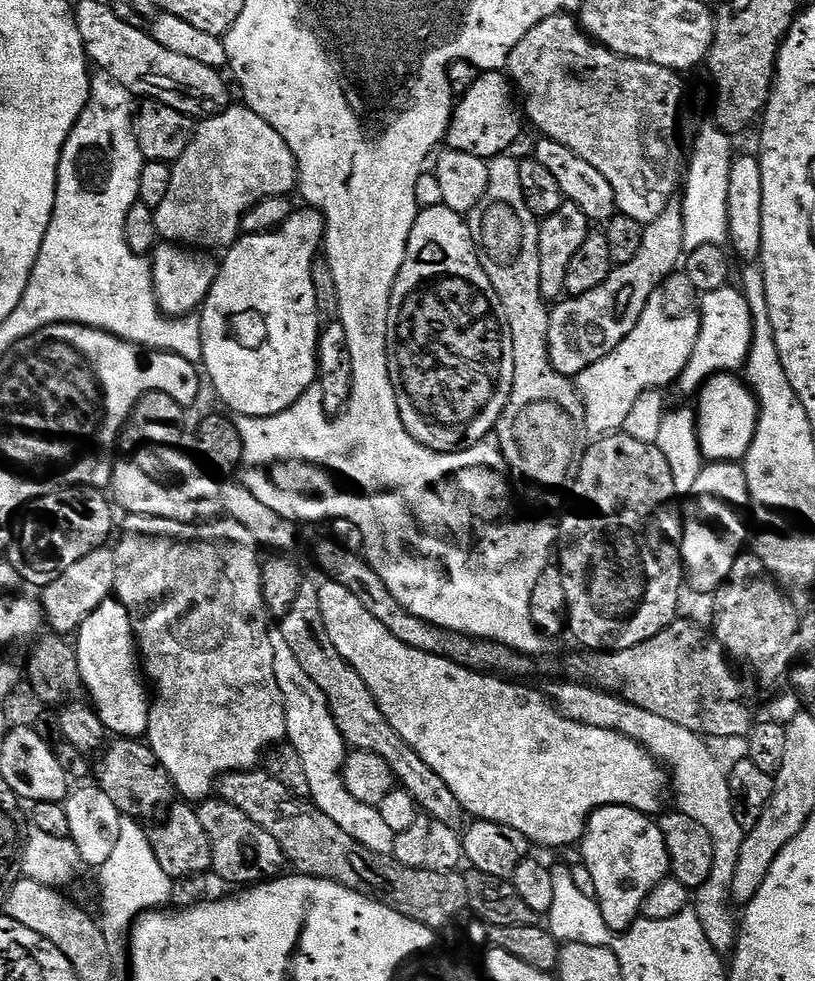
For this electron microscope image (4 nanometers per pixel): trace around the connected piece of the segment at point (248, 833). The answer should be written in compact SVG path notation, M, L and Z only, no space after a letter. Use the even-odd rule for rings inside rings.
M209 798L196 808L198 822L206 830L206 838L210 838L210 854L212 855L211 871L216 872L220 880L236 886L255 886L269 878L276 878L285 871L286 861L282 846L258 822L246 818L242 810ZM284 868L284 869L283 869Z

